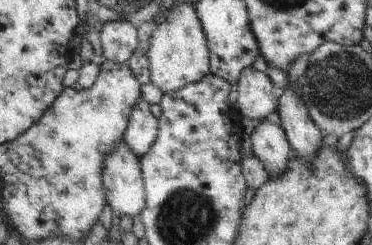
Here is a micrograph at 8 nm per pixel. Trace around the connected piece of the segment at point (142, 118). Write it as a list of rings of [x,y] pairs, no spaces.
[[[144,98],[132,111],[124,139],[133,148],[133,151],[142,158],[153,147],[158,131],[159,119],[150,112],[150,102]]]

